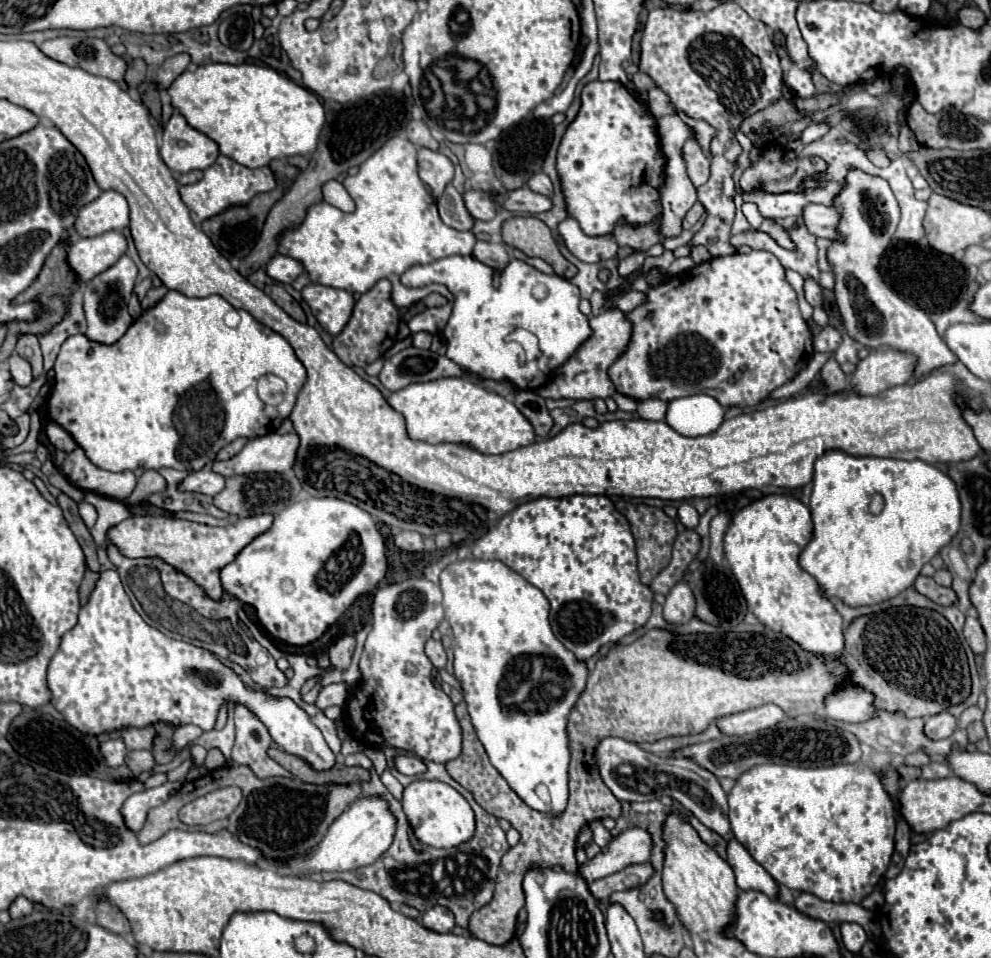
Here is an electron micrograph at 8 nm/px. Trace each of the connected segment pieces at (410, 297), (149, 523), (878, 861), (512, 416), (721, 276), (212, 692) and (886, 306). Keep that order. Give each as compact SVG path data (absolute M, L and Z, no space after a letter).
M405 137L389 139L389 143L385 143L385 147L377 149L365 163L361 163L361 169L357 175L345 177L345 189L355 201L353 213L343 213L341 209L337 209L325 201L315 203L307 211L305 221L295 231L287 231L281 237L277 253L297 259L305 267L305 271L313 283L321 283L321 285L335 287L335 289L345 289L349 293L365 293L365 291L373 289L373 285L379 279L387 277L393 285L391 301L399 309L425 299L429 293L441 293L443 297L453 301L453 293L445 285L431 283L431 285L425 285L419 289L409 289L409 287L403 287L399 281L401 273L413 265L427 265L427 263L433 263L433 261L437 261L441 257L449 257L449 255L471 255L473 245L475 245L473 233L465 233L465 231L447 227L439 219L435 199L427 193L423 181L417 175L417 147Z
M255 515L247 519L239 519L237 523L223 525L223 527L209 527L185 519L171 519L171 517L129 517L107 531L107 543L113 543L121 555L127 559L139 559L139 557L159 557L161 561L169 563L175 571L181 575L193 579L205 595L213 601L219 601L221 595L221 583L219 583L219 569L235 559L235 555L251 543L259 533L267 531L271 527L273 515Z
M765 763L751 767L745 771L745 775L739 775L735 781L735 787L729 793L729 821L731 829L737 837L737 841L749 851L749 855L765 867L765 871L779 883L789 889L811 893L823 901L833 903L861 903L879 883L879 879L885 877L885 871L889 867L891 855L893 855L893 831L897 831L897 817L893 799L889 799L889 793L885 787L881 787L881 777L867 765L833 765L833 767L789 767L789 765L777 765L777 763Z
M445 377L427 383L411 383L405 389L393 391L387 403L405 417L407 435L425 443L465 443L485 455L503 455L535 441L531 423L505 397L487 391L485 387L461 379Z
M751 251L747 255L741 255L741 253L733 253L733 255L727 255L727 257L715 257L715 259L709 259L701 265L697 265L695 269L691 271L685 271L661 285L655 285L655 287L649 287L645 291L645 297L647 301L641 303L639 307L635 307L633 311L627 313L627 319L633 327L633 335L631 335L631 341L629 341L629 347L625 349L625 355L621 355L621 359L617 359L611 367L609 367L609 379L613 381L617 393L621 395L627 395L635 401L645 401L645 399L651 399L651 397L657 397L661 401L673 401L673 399L679 399L679 397L687 397L687 395L697 395L697 393L709 393L713 395L723 407L731 407L731 405L739 405L739 407L751 407L751 405L757 405L761 401L767 399L767 395L781 387L783 383L791 381L807 363L809 359L813 357L813 345L811 345L811 333L809 333L809 327L805 323L805 319L801 317L801 311L799 311L799 303L797 303L797 293L793 291L793 287L785 281L785 269L781 267L781 263L777 261L777 257L769 251Z
M117 571L101 573L101 579L97 581L97 587L91 593L87 605L81 607L79 623L63 635L61 645L49 663L47 683L53 695L51 703L55 705L55 709L65 717L67 723L71 723L85 735L99 735L123 727L145 727L155 721L165 721L171 725L193 723L203 731L209 731L215 725L219 707L223 705L223 701L229 699L233 703L247 705L267 725L273 741L283 751L291 755L301 755L301 759L305 759L315 771L329 771L329 767L335 767L337 763L323 733L291 699L275 699L263 691L245 689L237 673L221 665L213 653L199 649L191 643L165 637L155 627L149 627L133 609Z
M851 169L845 177L841 193L833 199L833 207L839 209L841 219L837 225L839 237L833 239L831 247L827 249L827 261L835 273L833 293L845 333L869 349L891 347L917 357L917 367L913 369L915 381L941 367L955 365L957 357L937 335L929 315L923 309L905 303L881 279L881 255L885 255L899 225L899 207L889 183L861 169Z

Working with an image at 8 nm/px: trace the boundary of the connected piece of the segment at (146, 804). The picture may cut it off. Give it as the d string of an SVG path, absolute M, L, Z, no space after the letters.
M163 783L161 787L145 789L145 791L141 791L141 793L133 793L133 795L123 803L123 809L121 809L121 815L123 815L123 819L125 819L125 825L127 825L133 833L139 833L141 827L145 825L145 819L147 819L149 809L165 803L179 787L181 787L181 783Z

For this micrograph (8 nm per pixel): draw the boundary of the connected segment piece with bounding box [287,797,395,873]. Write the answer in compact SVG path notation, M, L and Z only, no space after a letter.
M371 797L371 799L357 799L349 805L349 809L327 829L323 841L319 847L307 855L307 857L295 857L287 865L291 871L307 871L307 873L319 873L319 871L351 871L363 865L371 865L377 857L381 857L395 833L395 817L389 813L387 803Z

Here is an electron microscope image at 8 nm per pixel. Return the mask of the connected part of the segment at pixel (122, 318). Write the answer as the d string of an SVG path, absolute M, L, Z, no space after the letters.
M121 255L121 259L105 269L101 275L97 275L91 283L85 285L85 319L87 319L87 331L85 335L91 341L99 341L99 343L115 343L131 325L133 317L127 313L127 301L131 299L133 293L133 285L135 285L135 263L127 257Z

